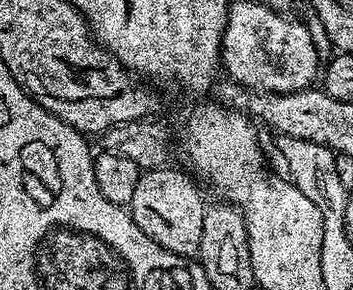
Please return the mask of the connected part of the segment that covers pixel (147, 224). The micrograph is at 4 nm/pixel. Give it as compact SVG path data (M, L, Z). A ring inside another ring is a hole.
M172 166L143 171L128 209L136 221L136 226L149 239L174 255L192 258L197 255L202 240L206 202L203 202L193 182L195 179L187 171L184 172L176 171Z

